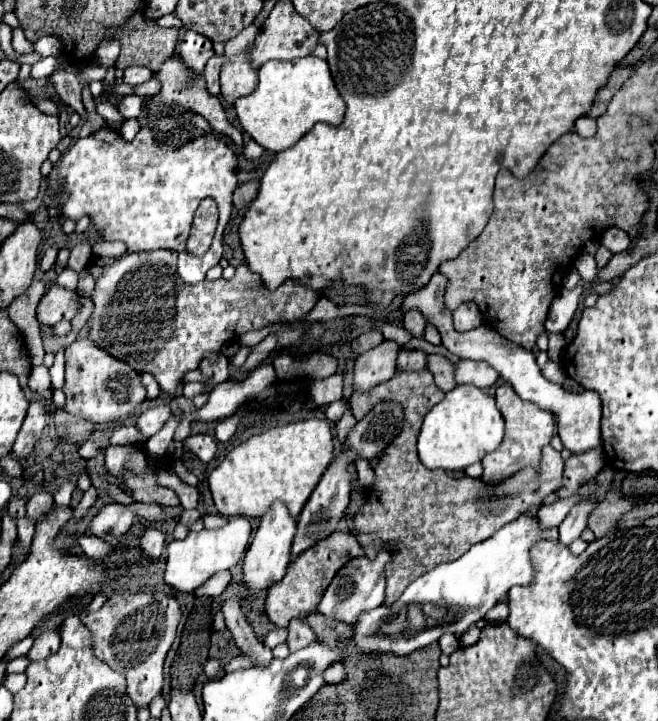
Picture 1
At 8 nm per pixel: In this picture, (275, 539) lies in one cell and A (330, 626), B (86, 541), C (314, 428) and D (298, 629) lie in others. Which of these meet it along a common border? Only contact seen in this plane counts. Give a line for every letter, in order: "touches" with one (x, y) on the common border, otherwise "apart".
A: apart
B: apart
C: touches (285, 505)
D: apart

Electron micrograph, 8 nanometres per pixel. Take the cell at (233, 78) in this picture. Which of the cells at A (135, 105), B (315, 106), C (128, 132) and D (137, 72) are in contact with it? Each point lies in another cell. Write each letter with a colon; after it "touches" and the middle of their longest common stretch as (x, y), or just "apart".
A: apart
B: touches (249, 92)
C: apart
D: apart

